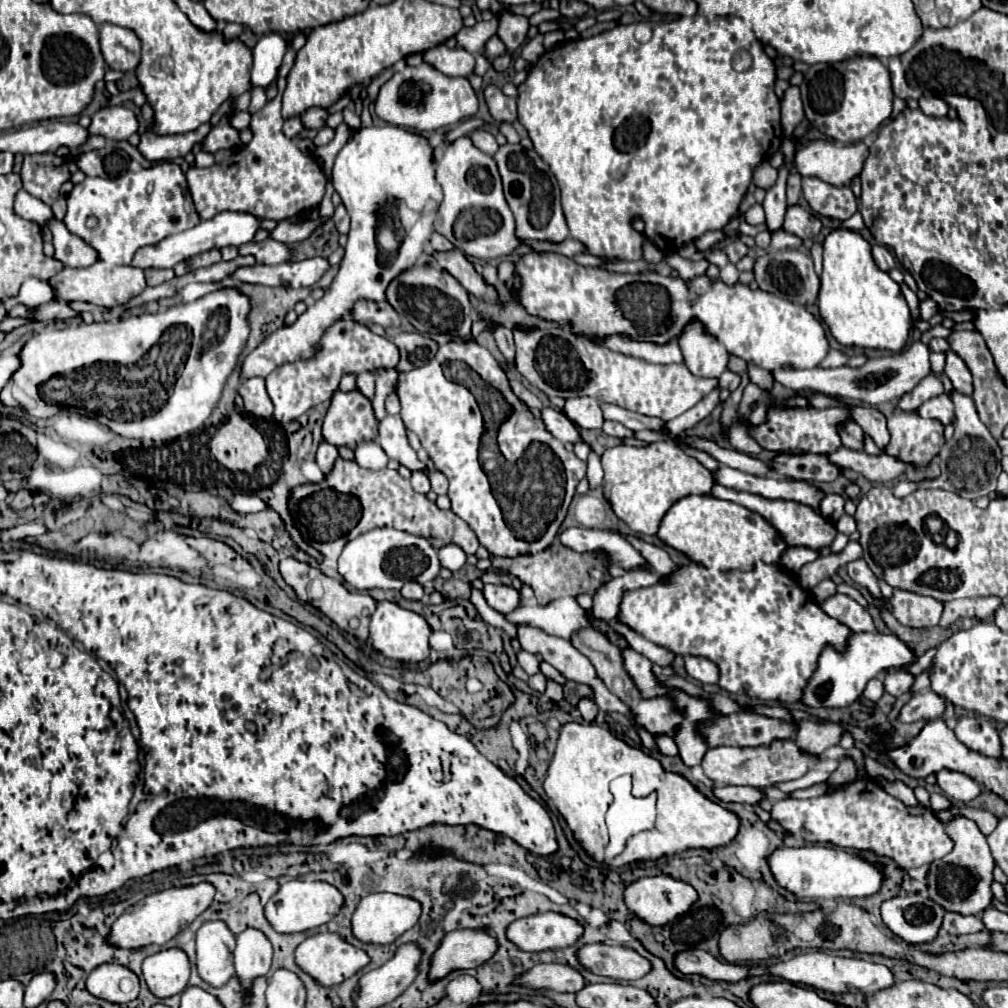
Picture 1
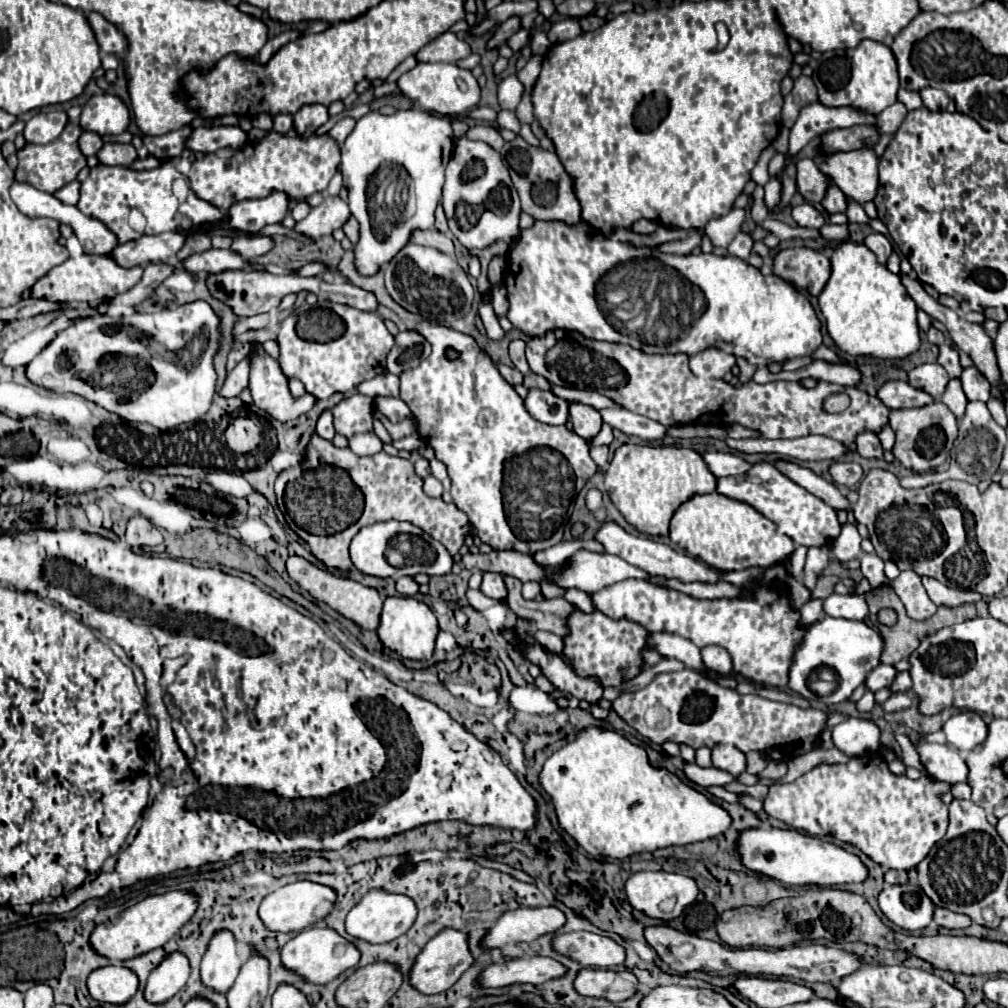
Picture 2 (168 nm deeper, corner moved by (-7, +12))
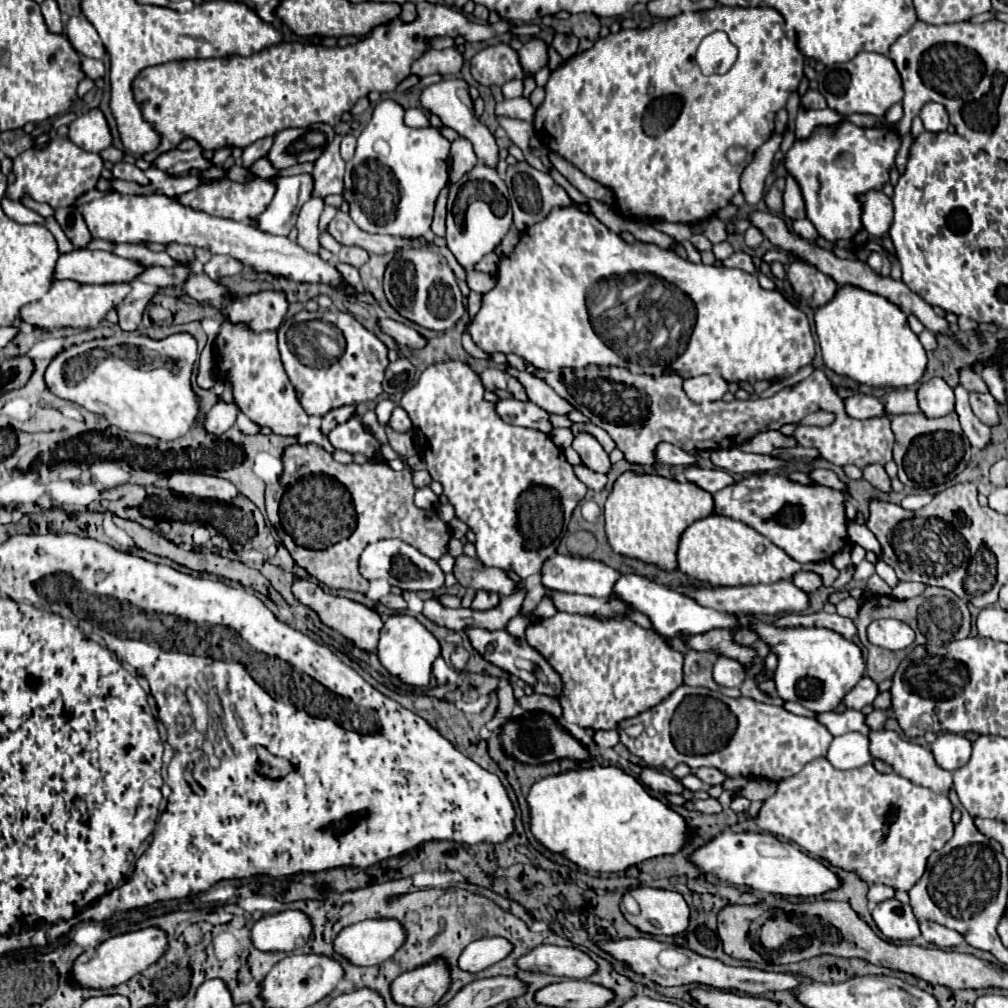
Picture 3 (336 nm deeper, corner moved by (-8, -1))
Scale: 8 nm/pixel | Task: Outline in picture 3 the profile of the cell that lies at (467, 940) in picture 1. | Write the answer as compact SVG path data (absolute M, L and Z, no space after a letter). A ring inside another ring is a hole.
M437 957L393 981L393 999L405 1007L433 1007L451 987L451 971L443 957Z

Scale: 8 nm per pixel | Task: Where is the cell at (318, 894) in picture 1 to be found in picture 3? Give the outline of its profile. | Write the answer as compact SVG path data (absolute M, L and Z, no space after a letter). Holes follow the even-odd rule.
M287 909L275 915L261 917L251 931L253 945L261 951L283 951L291 953L303 947L313 931L307 913Z

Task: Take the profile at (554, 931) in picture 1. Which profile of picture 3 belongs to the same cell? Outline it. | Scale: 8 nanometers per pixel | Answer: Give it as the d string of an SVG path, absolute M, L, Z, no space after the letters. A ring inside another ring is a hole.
M485 937L469 943L459 957L459 967L471 973L479 973L493 963L499 963L513 951L513 943L505 937Z

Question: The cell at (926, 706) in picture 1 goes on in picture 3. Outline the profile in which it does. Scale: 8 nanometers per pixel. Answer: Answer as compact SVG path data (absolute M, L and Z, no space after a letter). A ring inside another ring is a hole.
M875 709L873 713L867 715L867 725L869 725L873 731L879 731L879 729L883 729L883 725L885 725L887 719L889 719L889 713L887 713L887 711Z

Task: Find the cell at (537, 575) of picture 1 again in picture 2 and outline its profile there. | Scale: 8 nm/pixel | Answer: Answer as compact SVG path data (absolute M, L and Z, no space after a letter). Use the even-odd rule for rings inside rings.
M502 550L502 552L488 552L488 554L466 554L462 556L462 564L472 570L482 570L482 572L498 572L506 576L514 576L520 582L528 580L550 580L548 570L540 568L532 556L514 552L514 550Z

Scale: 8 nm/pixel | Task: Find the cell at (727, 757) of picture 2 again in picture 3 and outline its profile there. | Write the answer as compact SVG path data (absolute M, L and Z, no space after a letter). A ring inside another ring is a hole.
M701 767L701 769L697 769L697 777L703 781L703 783L707 783L707 785L721 785L727 777L719 771L719 769L715 769L715 767Z

